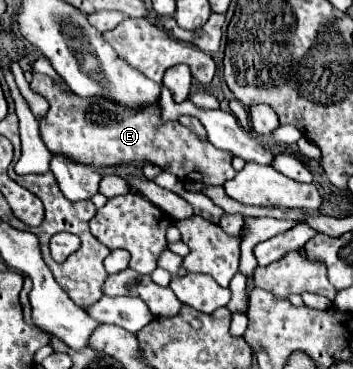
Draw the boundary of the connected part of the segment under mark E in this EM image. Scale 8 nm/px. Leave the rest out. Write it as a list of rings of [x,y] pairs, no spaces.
[[[33,73],[31,89],[43,95],[51,105],[49,113],[39,121],[41,137],[51,153],[65,155],[73,161],[79,161],[91,167],[113,167],[119,163],[153,163],[181,181],[199,181],[205,185],[223,185],[227,179],[235,177],[235,171],[231,165],[233,153],[215,149],[215,145],[211,145],[207,139],[199,139],[191,129],[183,127],[179,121],[163,121],[159,103],[151,105],[151,109],[127,109],[123,105],[115,105],[113,101],[107,101],[105,97],[79,97],[75,93],[63,91],[55,83],[55,79],[41,73]]]

